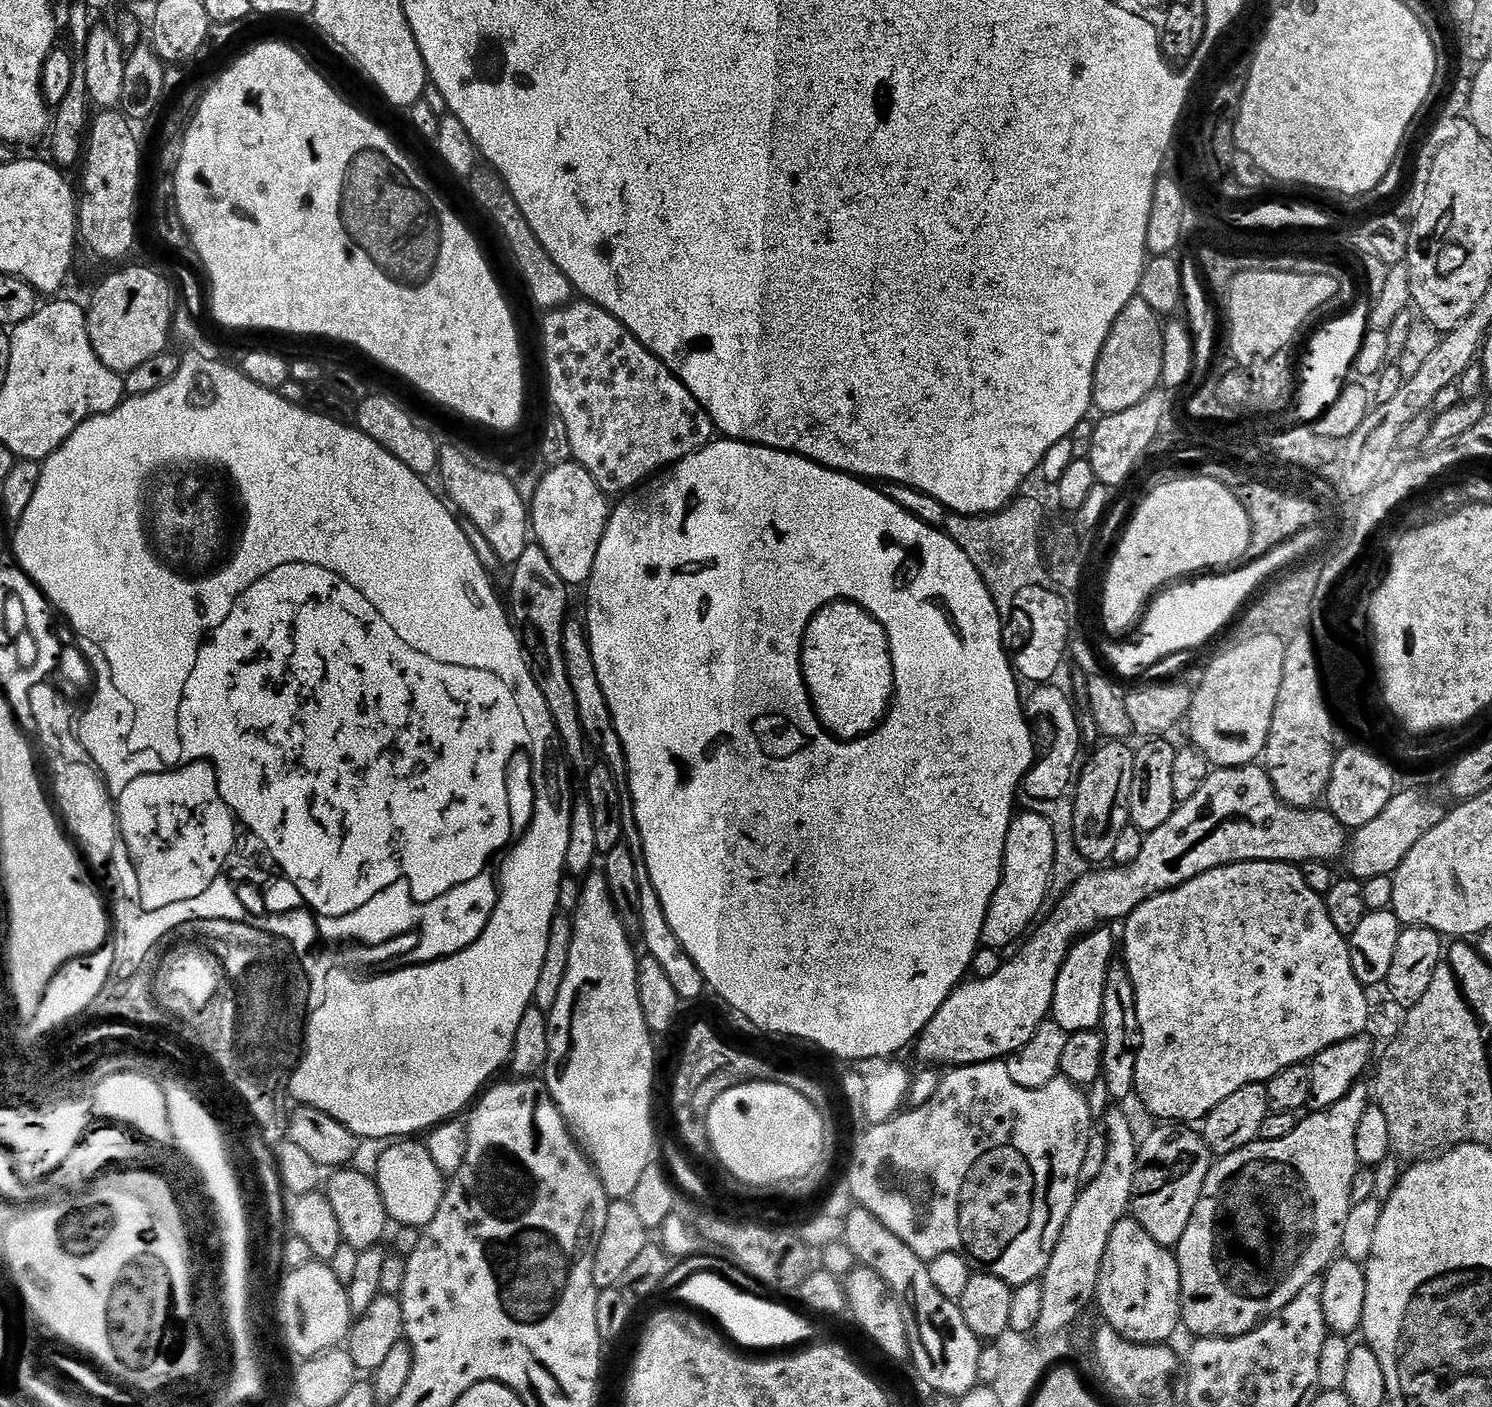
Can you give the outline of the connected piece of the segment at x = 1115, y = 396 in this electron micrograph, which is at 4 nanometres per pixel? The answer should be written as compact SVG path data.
M1138 294L1118 314L1104 343L1092 383L1092 403L1095 411L1109 416L1138 406L1142 398L1157 391L1162 384L1162 350L1164 324L1155 308L1151 308Z

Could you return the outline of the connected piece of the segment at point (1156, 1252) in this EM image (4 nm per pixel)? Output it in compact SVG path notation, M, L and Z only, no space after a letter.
M1125 1218L1114 1226L1100 1267L1095 1303L1105 1316L1107 1327L1133 1340L1135 1344L1164 1342L1168 1331L1181 1319L1180 1267L1175 1255L1158 1243L1134 1218Z

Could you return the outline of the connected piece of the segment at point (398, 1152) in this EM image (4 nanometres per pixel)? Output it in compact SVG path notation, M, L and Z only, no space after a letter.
M400 1138L389 1143L389 1148L381 1154L376 1164L374 1179L384 1199L389 1221L406 1228L422 1230L438 1214L438 1206L444 1197L446 1177L438 1170L438 1166L434 1166L434 1158L430 1158L427 1143L415 1144L414 1141L412 1138Z

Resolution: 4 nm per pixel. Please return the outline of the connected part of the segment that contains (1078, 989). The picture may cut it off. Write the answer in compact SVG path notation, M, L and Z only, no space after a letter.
M1101 926L1072 945L1070 954L1060 971L1060 988L1054 994L1051 1019L1062 1030L1070 1034L1090 1032L1101 1027L1104 1019L1104 991L1108 967L1114 962L1112 956L1112 936L1107 927Z

